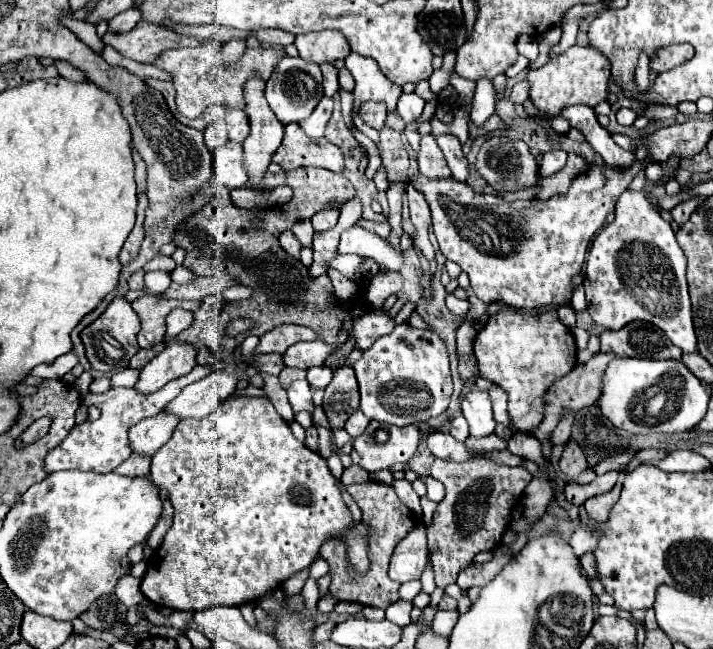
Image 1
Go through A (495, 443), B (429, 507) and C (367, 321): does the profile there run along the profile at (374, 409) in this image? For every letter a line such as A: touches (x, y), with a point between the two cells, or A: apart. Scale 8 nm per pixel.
A: apart
B: apart
C: touches (378, 338)

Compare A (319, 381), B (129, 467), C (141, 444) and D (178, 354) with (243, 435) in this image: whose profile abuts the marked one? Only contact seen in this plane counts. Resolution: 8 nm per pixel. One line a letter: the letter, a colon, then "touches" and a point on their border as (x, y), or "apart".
A: apart
B: touches (149, 465)
C: touches (169, 439)
D: apart

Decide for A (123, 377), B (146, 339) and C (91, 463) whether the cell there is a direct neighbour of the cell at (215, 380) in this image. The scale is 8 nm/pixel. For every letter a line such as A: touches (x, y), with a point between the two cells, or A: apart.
A: apart
B: apart
C: touches (191, 383)

